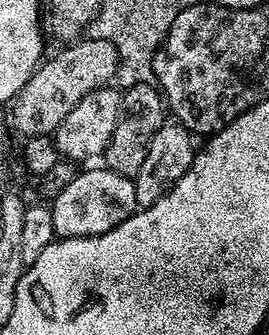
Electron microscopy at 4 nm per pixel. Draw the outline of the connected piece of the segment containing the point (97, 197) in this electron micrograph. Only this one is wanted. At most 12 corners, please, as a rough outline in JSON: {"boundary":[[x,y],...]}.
{"boundary":[[80,171],[51,202],[56,237],[104,234],[138,209],[132,179]]}

